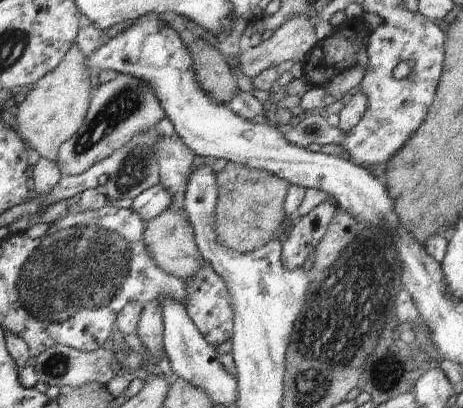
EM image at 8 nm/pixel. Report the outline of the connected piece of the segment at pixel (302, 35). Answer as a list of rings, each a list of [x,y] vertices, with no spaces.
[[[290,17],[279,29],[276,29],[272,37],[255,47],[249,47],[246,52],[240,54],[237,60],[239,70],[251,79],[256,78],[270,67],[277,67],[282,62],[292,60],[298,66],[305,60],[305,56],[316,46],[319,41],[313,24],[307,17]]]

